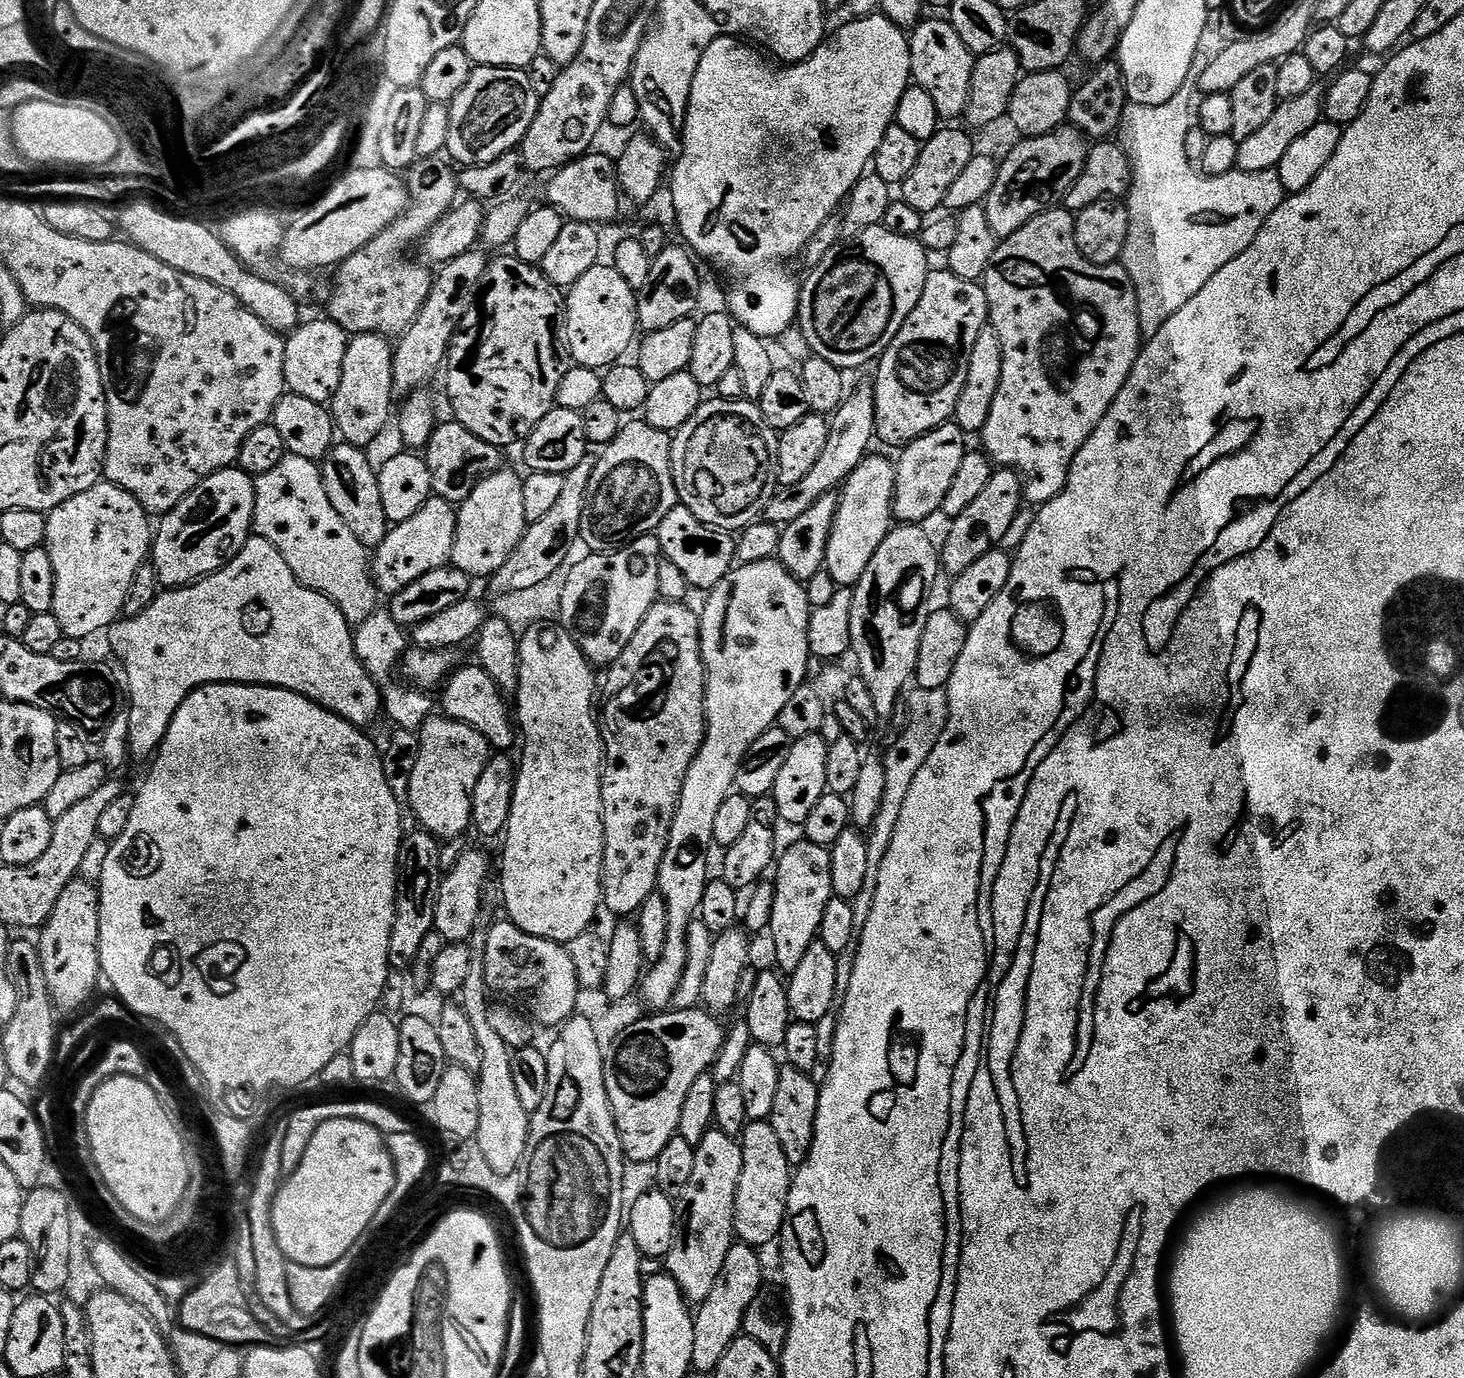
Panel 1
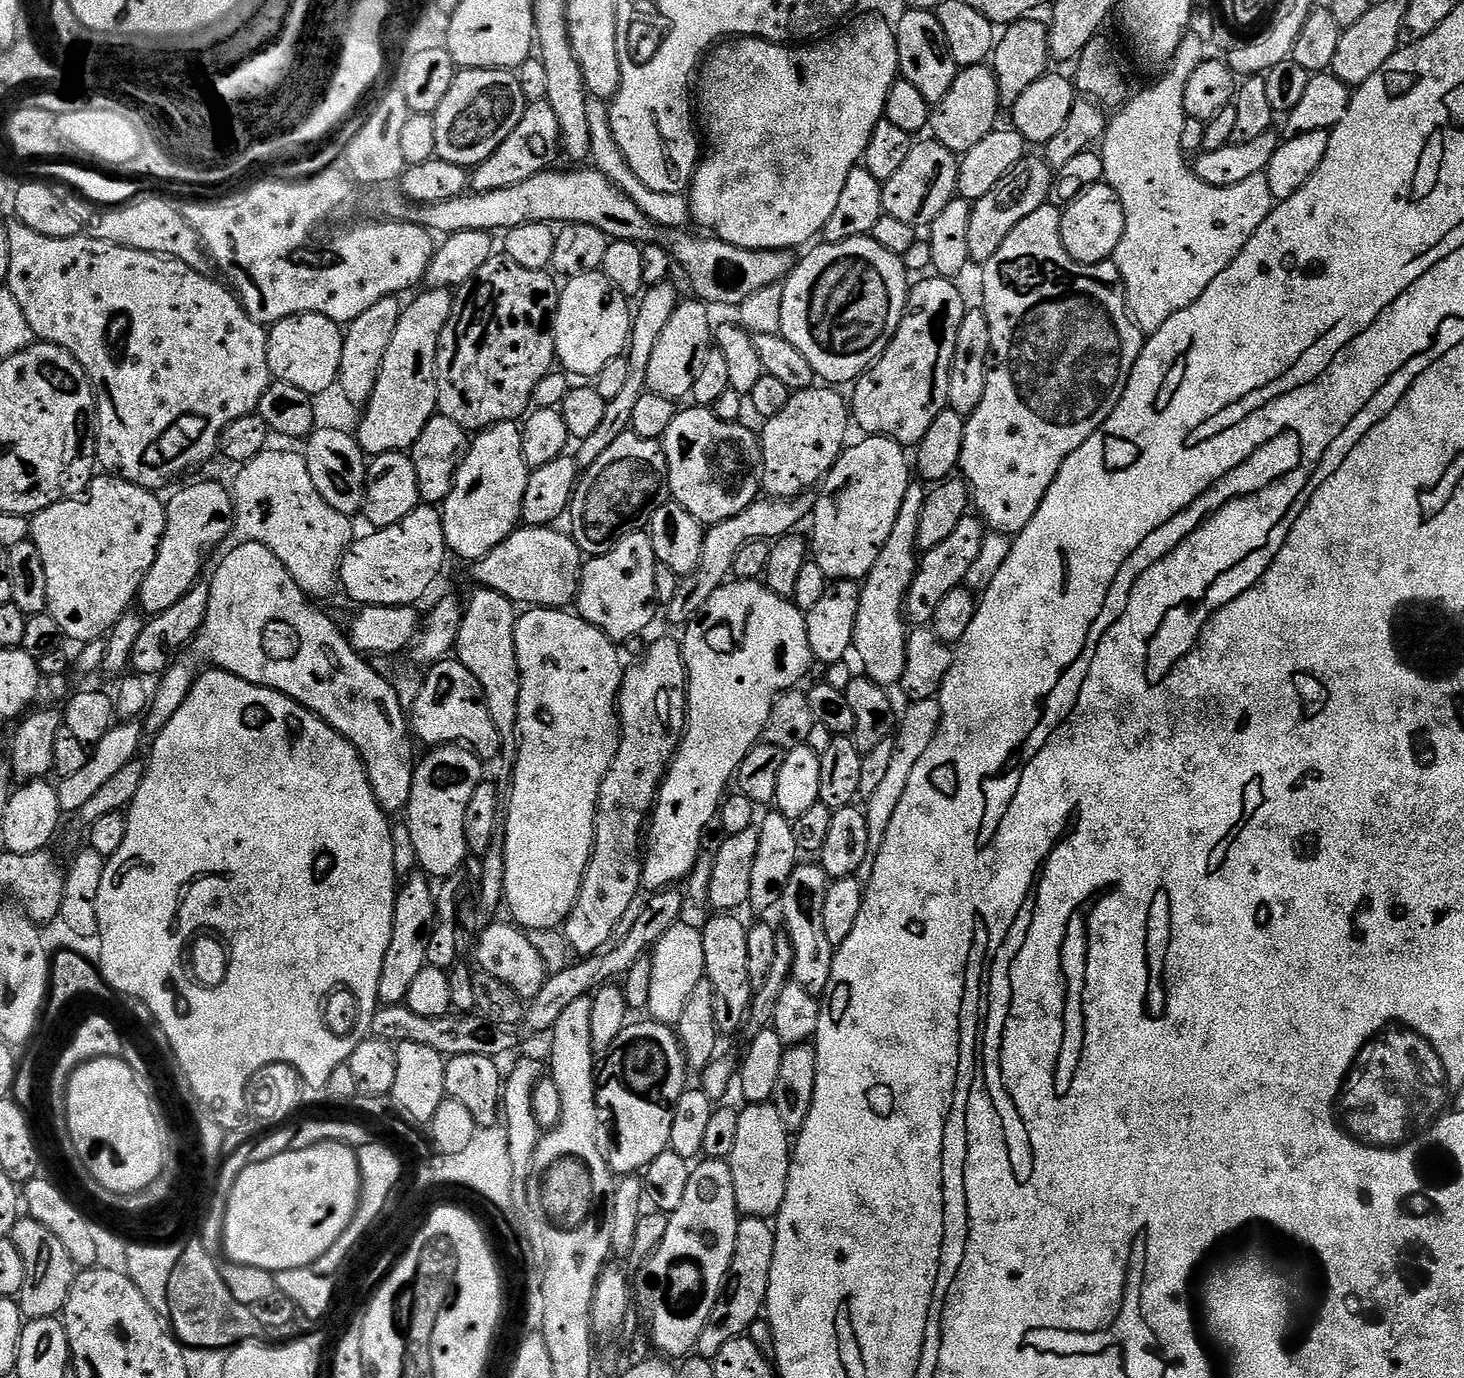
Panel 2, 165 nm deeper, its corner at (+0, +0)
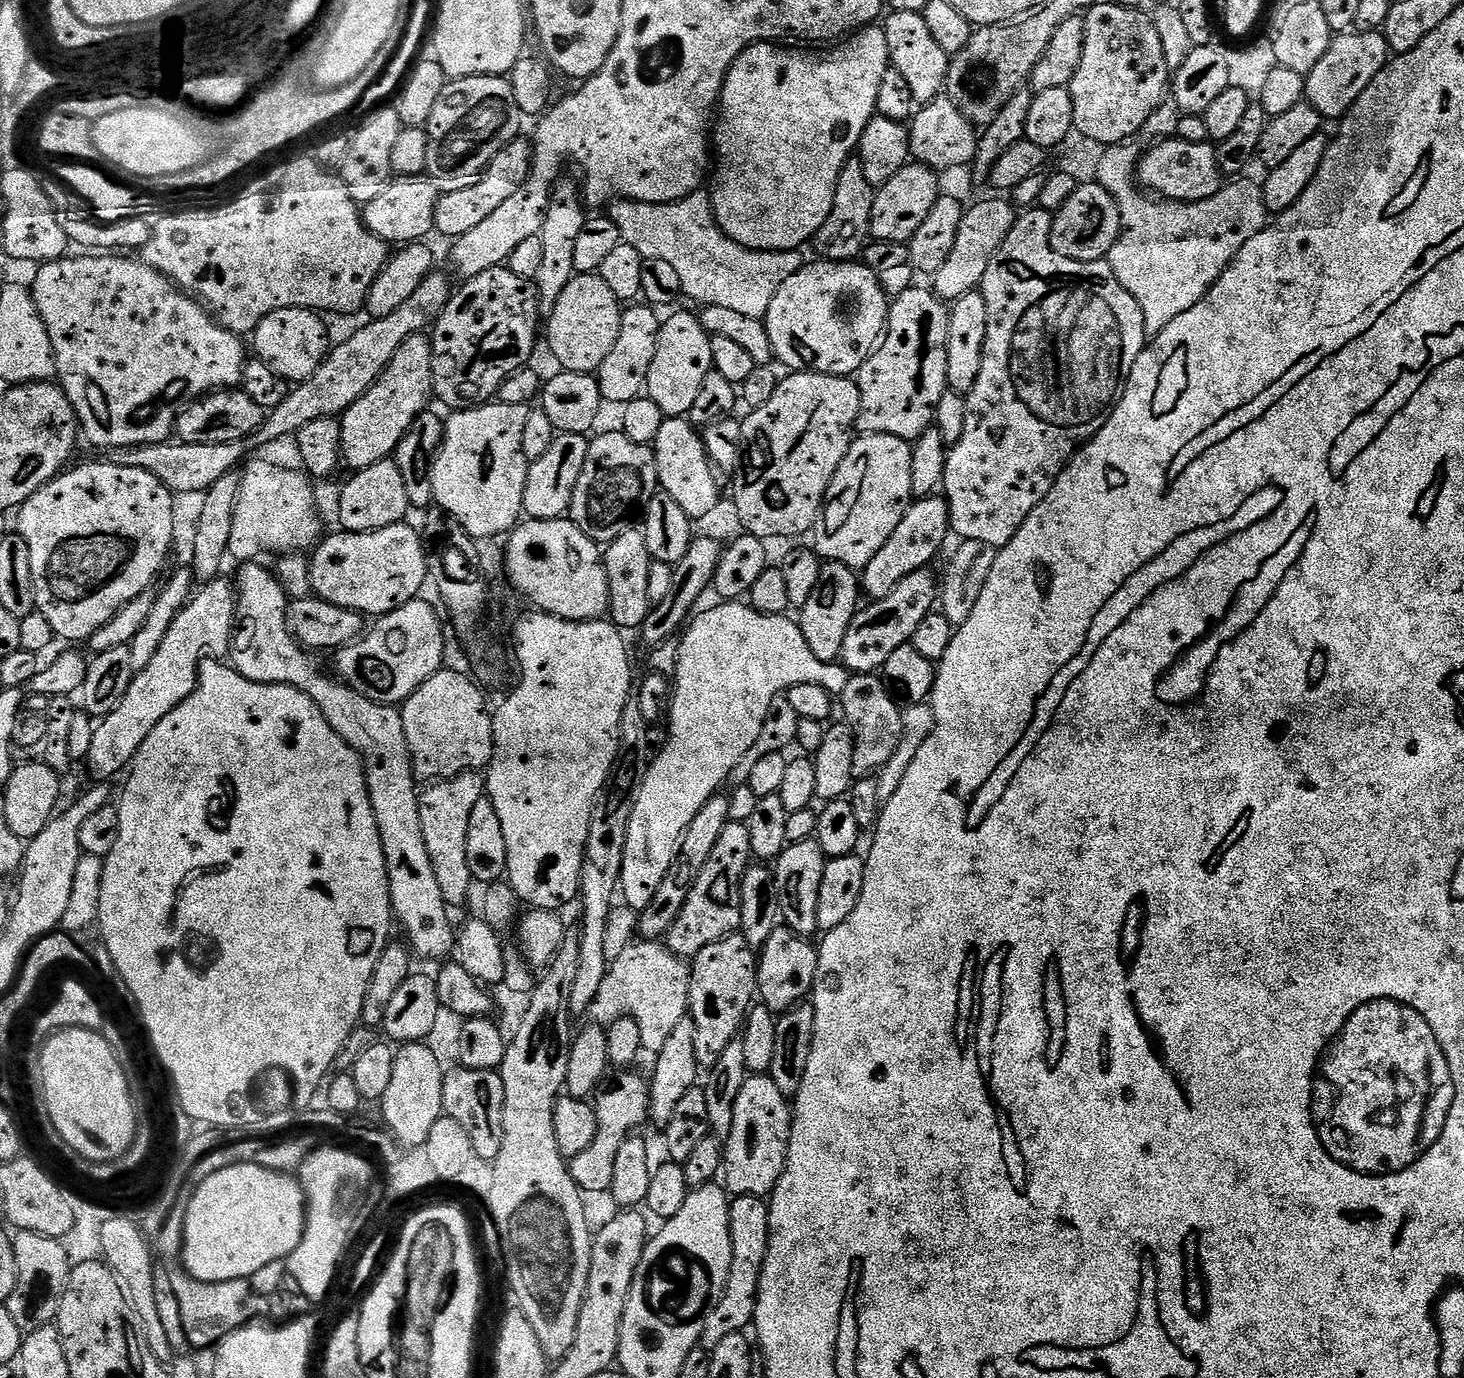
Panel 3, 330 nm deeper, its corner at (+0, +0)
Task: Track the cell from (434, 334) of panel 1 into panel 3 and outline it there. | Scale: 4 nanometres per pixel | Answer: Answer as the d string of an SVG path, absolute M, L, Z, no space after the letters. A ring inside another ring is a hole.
M424 334L406 338L375 386L344 411L340 420L343 463L359 470L389 459L412 423L429 407L428 399L431 401L433 396L432 341Z

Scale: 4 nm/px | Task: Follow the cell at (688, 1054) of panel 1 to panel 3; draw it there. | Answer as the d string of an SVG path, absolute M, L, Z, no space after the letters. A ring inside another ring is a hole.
M636 1070L617 1071L615 1073L617 1076L614 1077L615 1075L613 1075L607 1081L603 1091L595 1097L594 1107L598 1118L598 1134L594 1136L594 1142L586 1150L582 1150L582 1154L571 1157L568 1164L568 1173L574 1178L574 1182L579 1186L581 1193L607 1193L611 1189L614 1178L614 1154L618 1154L618 1146L622 1146L622 1142L626 1142L628 1137L639 1129L636 1127L643 1120L649 1119L649 1081L645 1077L643 1080L638 1073L632 1071Z

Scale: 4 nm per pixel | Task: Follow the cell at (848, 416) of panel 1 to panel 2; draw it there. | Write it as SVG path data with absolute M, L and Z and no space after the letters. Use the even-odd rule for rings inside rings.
M803 492L800 496L792 496L789 500L775 498L758 498L742 514L734 514L734 518L726 518L722 522L711 525L704 534L702 558L696 571L683 577L678 586L678 594L674 594L674 602L666 605L668 620L672 624L687 625L692 617L697 616L704 603L721 588L732 576L732 563L738 558L738 550L750 540L766 540L775 542L781 536L795 533L800 523L807 521L816 511L816 496L812 492Z

